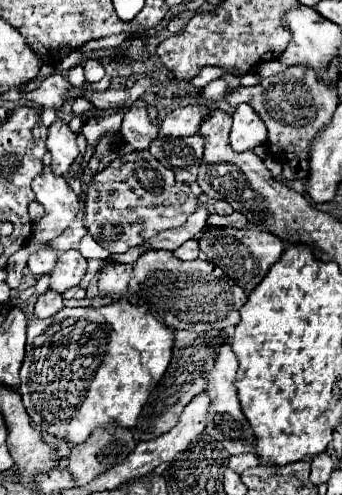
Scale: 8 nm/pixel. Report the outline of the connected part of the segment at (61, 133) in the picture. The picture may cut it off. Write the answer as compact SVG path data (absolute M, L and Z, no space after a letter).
M57 119L49 127L49 137L47 137L47 149L51 153L51 171L63 175L71 163L77 159L79 149L75 143L75 133L69 129L69 125L63 119Z

